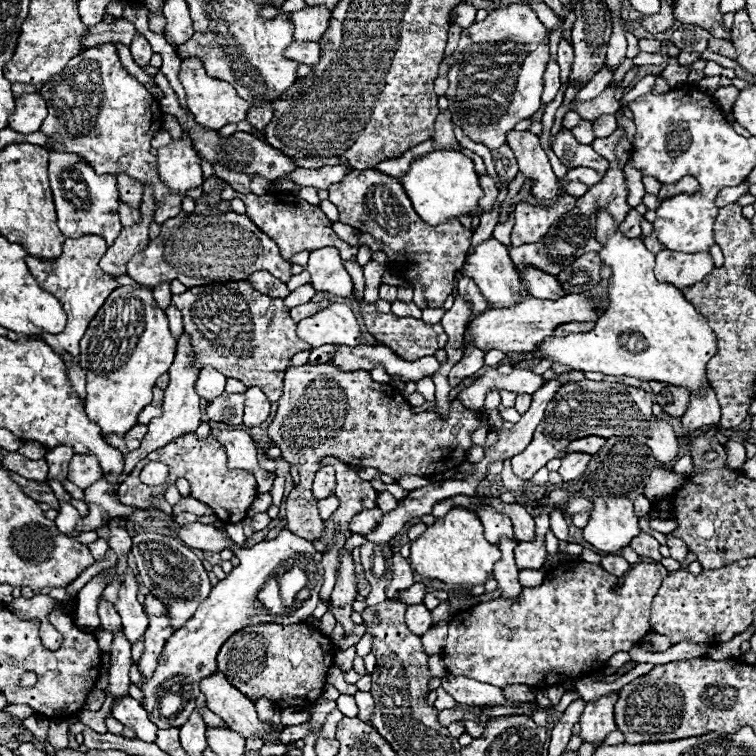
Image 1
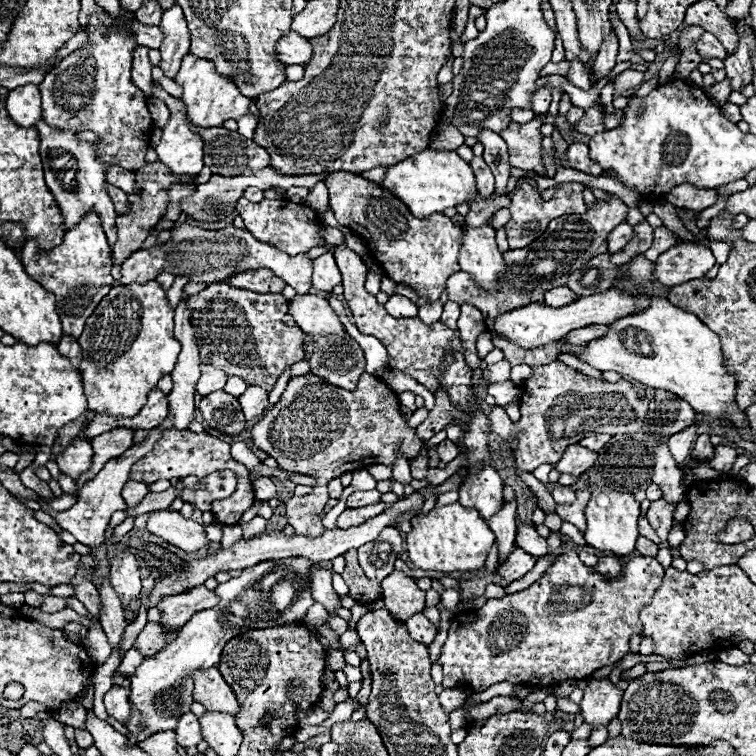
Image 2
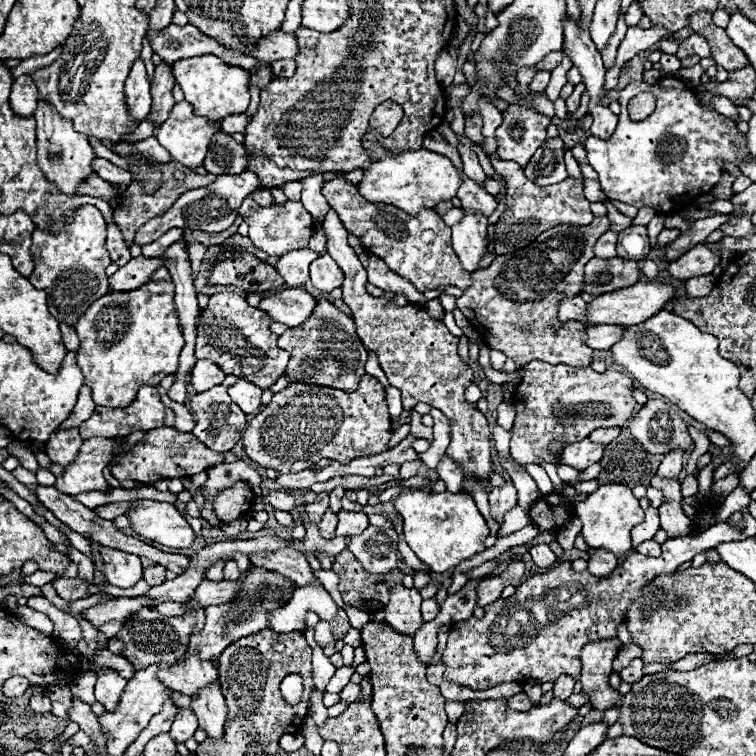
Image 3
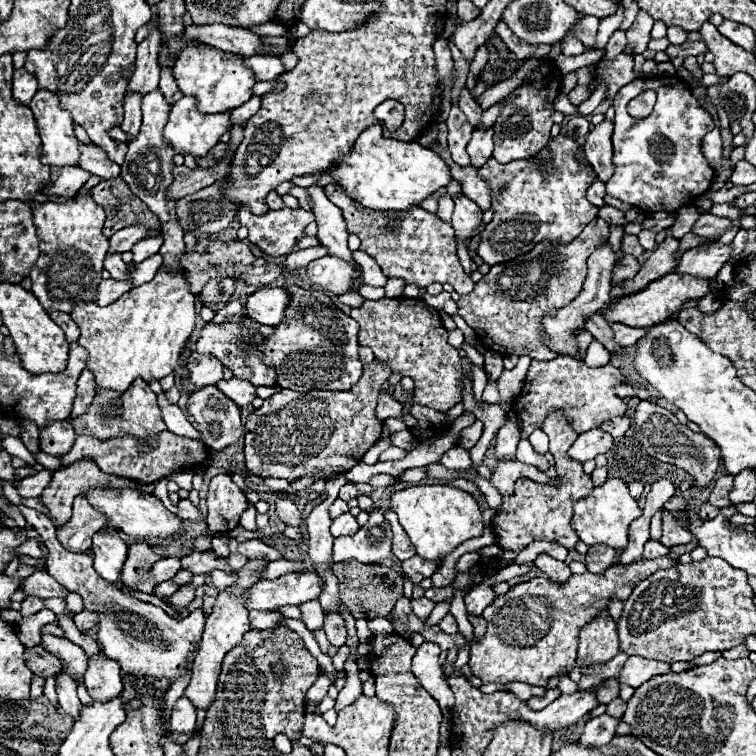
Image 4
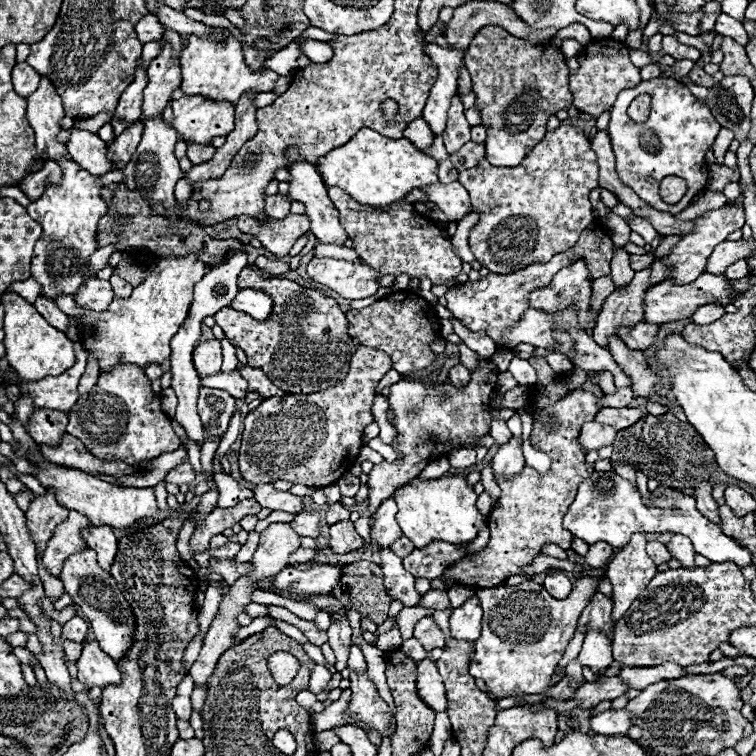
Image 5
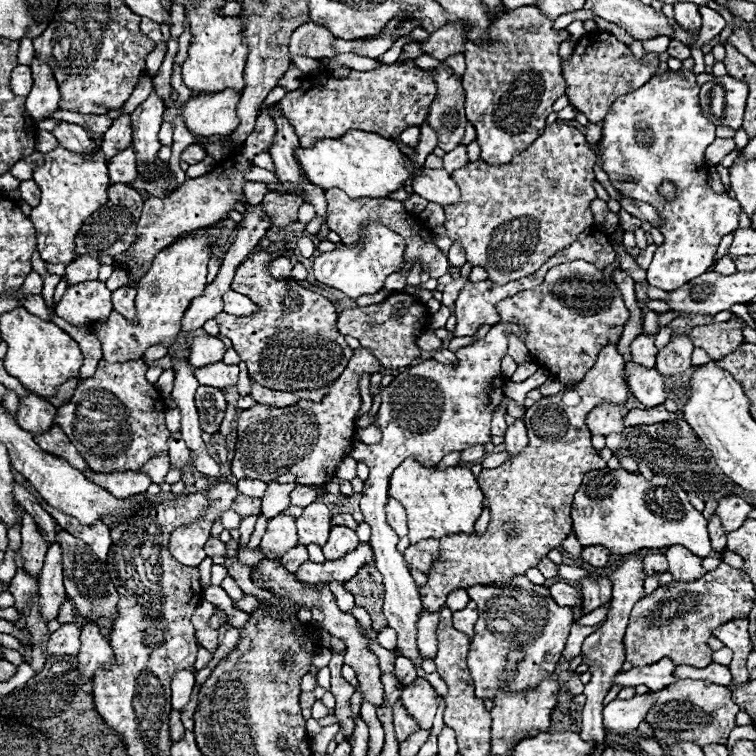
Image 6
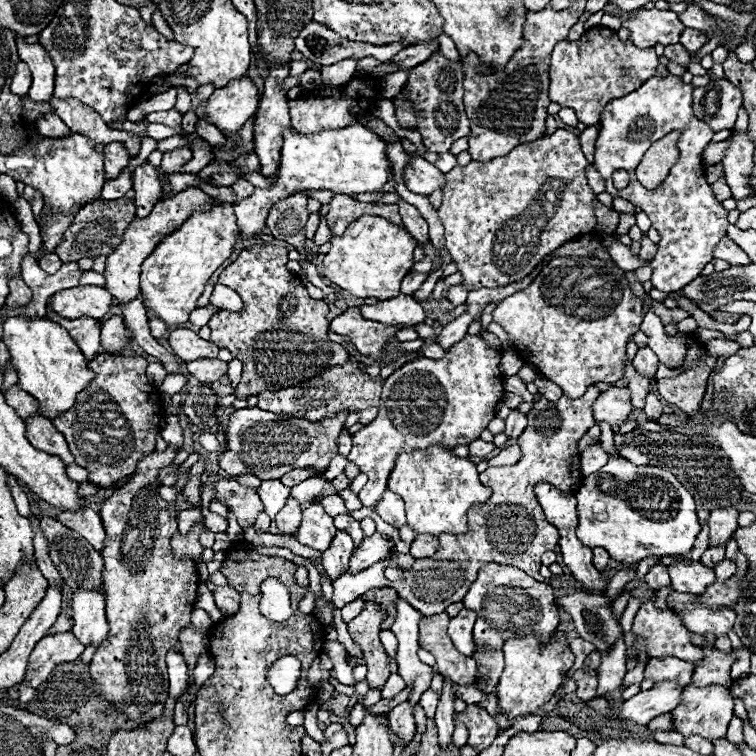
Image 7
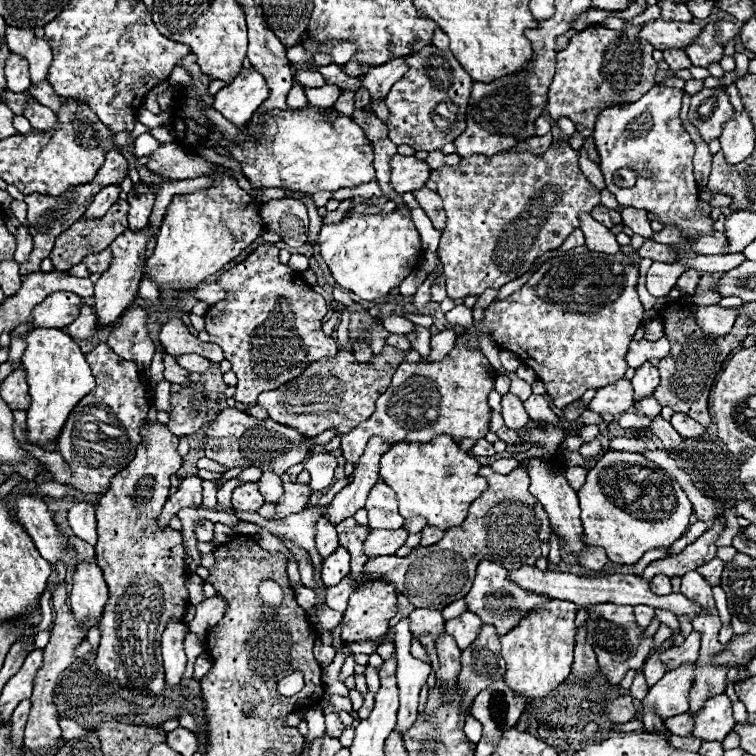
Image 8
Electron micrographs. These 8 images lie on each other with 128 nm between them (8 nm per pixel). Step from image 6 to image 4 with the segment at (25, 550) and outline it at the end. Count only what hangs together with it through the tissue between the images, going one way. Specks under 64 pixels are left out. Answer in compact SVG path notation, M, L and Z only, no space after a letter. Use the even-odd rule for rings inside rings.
M80 460L54 472L52 482L46 486L40 500L48 506L50 518L54 522L66 524L72 516L74 498L98 486L137 489L137 482L124 477L108 476L100 472L100 468L92 460Z

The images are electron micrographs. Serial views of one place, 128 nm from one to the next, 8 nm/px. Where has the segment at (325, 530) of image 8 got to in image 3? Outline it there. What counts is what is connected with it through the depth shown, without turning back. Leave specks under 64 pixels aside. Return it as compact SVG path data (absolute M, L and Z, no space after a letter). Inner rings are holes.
M274 490L268 492L268 502L272 508L276 510L284 510L284 512L294 512L294 498L290 494L286 494L284 490Z

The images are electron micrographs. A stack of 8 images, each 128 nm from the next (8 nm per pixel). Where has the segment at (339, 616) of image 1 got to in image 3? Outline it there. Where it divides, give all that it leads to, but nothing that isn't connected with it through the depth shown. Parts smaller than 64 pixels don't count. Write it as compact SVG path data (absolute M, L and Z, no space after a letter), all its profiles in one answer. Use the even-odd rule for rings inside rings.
M278 550L274 556L254 556L252 564L262 564L270 570L276 570L288 578L292 578L298 586L306 586L310 582L316 582L318 578L314 576L306 556L298 554L296 550Z

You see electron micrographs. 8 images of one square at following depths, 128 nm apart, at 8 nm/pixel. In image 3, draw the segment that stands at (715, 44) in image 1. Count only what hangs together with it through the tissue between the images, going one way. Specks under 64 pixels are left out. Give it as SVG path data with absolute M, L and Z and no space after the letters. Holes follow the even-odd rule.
M692 34L688 36L686 40L680 42L680 48L676 52L676 56L682 60L686 56L700 56L700 58L710 58L712 52L710 52L710 46L708 46L708 40L700 34Z

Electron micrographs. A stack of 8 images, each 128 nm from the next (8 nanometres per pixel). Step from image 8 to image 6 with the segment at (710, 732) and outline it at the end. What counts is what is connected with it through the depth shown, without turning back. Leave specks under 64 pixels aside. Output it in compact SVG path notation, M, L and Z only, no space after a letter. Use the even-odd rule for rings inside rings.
M676 680L670 688L662 688L658 692L646 692L646 696L654 696L654 706L646 714L644 722L652 726L654 740L658 740L664 748L682 742L694 742L698 746L706 744L726 744L728 734L736 728L736 714L740 712L738 704L732 700L732 692L708 680Z

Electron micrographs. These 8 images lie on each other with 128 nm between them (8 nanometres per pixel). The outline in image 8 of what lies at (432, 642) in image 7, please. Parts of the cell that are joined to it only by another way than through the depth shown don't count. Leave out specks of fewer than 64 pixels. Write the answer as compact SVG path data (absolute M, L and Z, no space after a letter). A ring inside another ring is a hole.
M416 608L410 614L410 630L414 638L422 638L428 634L432 640L438 638L438 634L444 632L444 616L436 610L426 610L426 608Z

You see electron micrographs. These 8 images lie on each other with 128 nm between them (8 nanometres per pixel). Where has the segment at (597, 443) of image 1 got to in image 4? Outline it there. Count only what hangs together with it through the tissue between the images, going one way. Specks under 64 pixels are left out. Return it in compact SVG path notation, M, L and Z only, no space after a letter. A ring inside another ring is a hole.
M618 416L618 418L606 420L606 422L602 424L604 432L610 432L610 436L614 436L614 438L622 436L622 434L628 430L628 426L630 426L630 418L626 418L626 416Z

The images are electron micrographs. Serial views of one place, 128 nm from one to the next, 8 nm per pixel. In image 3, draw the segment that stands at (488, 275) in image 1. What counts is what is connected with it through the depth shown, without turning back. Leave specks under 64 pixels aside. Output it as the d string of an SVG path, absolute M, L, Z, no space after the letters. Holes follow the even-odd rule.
M466 212L464 218L452 226L452 246L466 272L480 268L480 260L488 254L488 218Z

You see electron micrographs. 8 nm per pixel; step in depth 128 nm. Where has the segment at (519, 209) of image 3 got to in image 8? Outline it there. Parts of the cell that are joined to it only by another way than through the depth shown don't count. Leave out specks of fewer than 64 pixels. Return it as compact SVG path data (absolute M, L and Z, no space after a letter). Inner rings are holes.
M552 142L544 154L532 152L504 152L494 156L470 156L462 158L458 166L444 166L432 170L430 180L438 184L438 194L444 200L446 228L440 238L440 260L446 274L448 298L466 298L470 294L482 294L486 288L498 290L506 282L520 278L534 260L554 248L558 248L576 228L580 228L580 214L590 214L600 204L600 190L596 190L582 170L578 168L580 150L574 150L570 142Z

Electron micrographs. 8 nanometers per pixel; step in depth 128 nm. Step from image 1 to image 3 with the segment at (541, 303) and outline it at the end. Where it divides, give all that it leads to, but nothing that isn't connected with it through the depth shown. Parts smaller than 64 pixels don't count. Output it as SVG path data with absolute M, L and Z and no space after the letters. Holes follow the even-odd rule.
M638 282L628 288L620 288L614 292L606 292L596 296L592 302L586 306L586 322L588 324L618 324L618 326L632 326L648 320L656 312L664 308L668 300L676 296L674 286L670 284L660 284L660 282Z

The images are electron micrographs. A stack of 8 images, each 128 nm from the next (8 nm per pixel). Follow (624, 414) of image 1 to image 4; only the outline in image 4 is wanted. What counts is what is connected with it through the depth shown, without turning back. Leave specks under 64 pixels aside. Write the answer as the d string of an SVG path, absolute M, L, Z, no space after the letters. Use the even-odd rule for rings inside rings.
M558 356L546 362L532 360L524 388L514 400L514 412L522 424L522 434L530 436L534 430L540 430L546 416L550 416L554 410L562 412L578 434L598 428L602 422L614 416L624 416L628 406L624 398L616 396L614 392L614 388L622 384L622 378L622 372L610 364L602 368L588 368L584 362L570 356ZM662 510L662 528L664 528L664 534L660 538L662 544L666 544L668 548L670 546L680 546L680 544L688 544L692 534L684 528L682 520L678 520L672 512L668 510Z

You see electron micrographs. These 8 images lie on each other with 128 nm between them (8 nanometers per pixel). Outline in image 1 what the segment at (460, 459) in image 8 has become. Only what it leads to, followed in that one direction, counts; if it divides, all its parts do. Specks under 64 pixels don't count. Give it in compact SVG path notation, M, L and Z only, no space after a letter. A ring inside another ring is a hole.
M452 508L444 520L428 526L418 540L412 540L410 552L410 564L420 576L462 588L484 586L492 578L494 564L500 560L500 550L484 538L482 522L466 508Z

